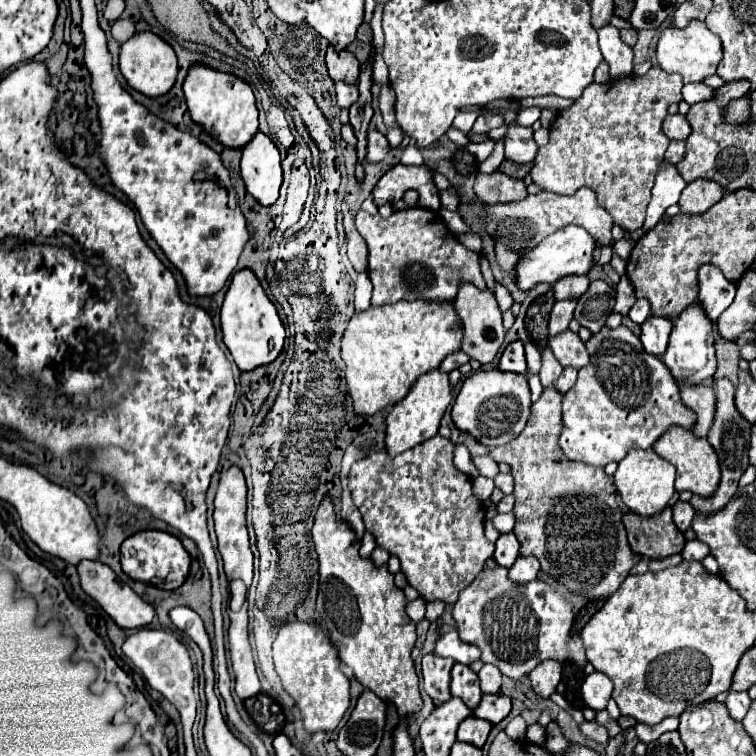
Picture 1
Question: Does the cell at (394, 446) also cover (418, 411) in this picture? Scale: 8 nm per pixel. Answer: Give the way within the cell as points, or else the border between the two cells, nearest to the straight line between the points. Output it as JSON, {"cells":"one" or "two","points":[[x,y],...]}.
{"cells":"one","points":[[402,427]]}

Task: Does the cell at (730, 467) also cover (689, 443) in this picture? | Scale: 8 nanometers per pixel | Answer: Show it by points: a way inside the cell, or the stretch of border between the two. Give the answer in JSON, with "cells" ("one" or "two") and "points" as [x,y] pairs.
{"cells":"two","points":[[694,495],[700,494],[704,497],[710,496],[717,489],[721,477],[717,453],[713,450],[713,446],[709,444],[707,437]]}

